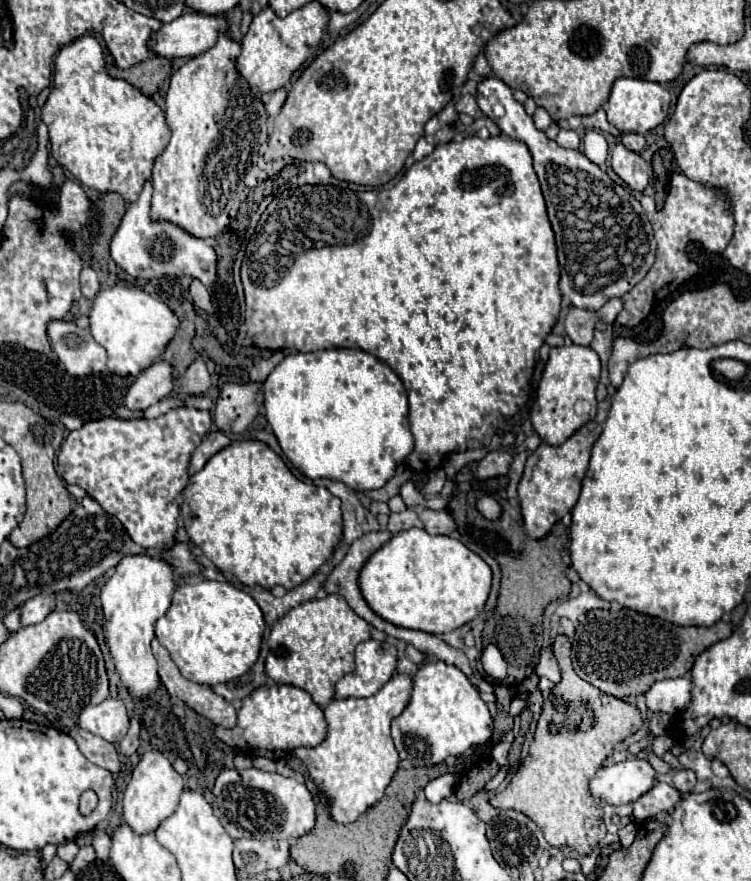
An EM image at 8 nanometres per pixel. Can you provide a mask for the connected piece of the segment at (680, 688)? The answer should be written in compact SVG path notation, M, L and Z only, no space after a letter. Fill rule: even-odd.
M678 677L672 681L656 681L646 693L646 705L652 711L664 711L670 715L682 713L690 705L692 681L690 677Z

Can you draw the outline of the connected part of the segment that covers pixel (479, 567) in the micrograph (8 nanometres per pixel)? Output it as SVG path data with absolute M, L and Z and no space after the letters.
M408 529L392 535L360 571L360 589L368 605L382 619L434 635L454 631L472 621L488 599L492 569L488 563L446 535L430 535L424 529Z

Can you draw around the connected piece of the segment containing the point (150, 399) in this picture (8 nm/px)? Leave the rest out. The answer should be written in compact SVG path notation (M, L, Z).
M156 361L150 369L146 369L134 385L128 389L124 405L130 411L144 411L150 405L158 403L174 389L174 375L172 365L168 361Z

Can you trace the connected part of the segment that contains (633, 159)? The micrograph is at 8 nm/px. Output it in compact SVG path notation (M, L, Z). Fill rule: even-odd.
M622 143L616 145L612 153L612 169L614 173L634 191L644 191L648 185L648 165L646 161L638 155L626 149Z

